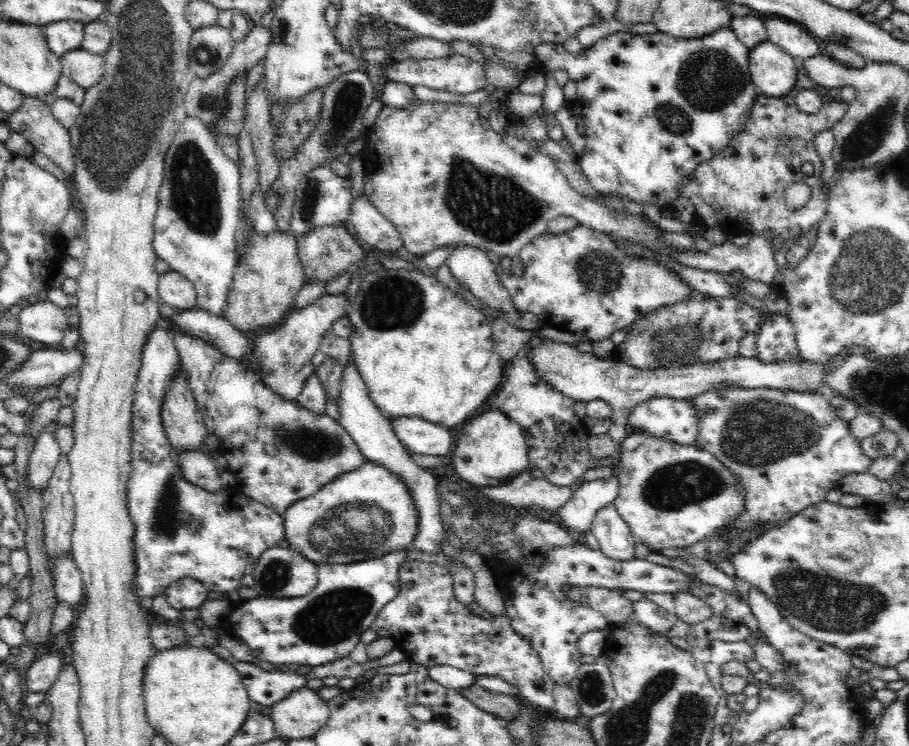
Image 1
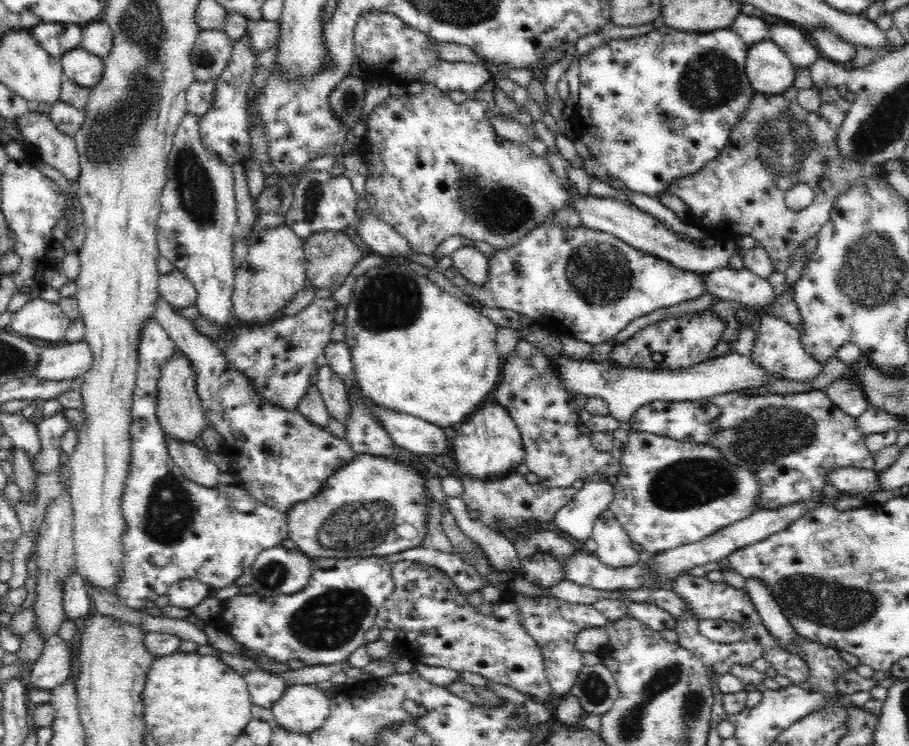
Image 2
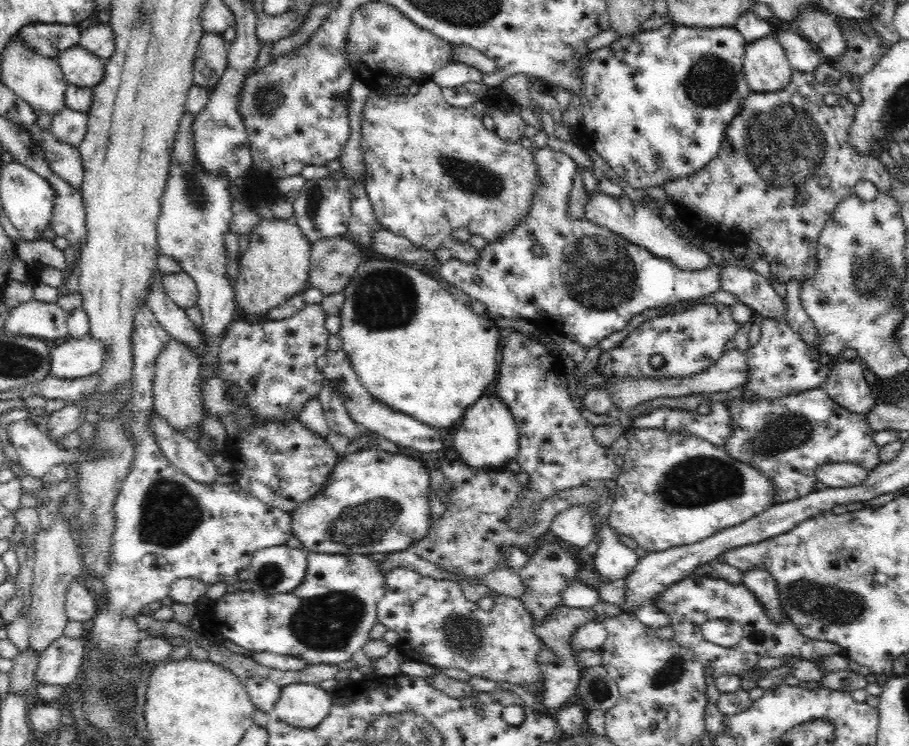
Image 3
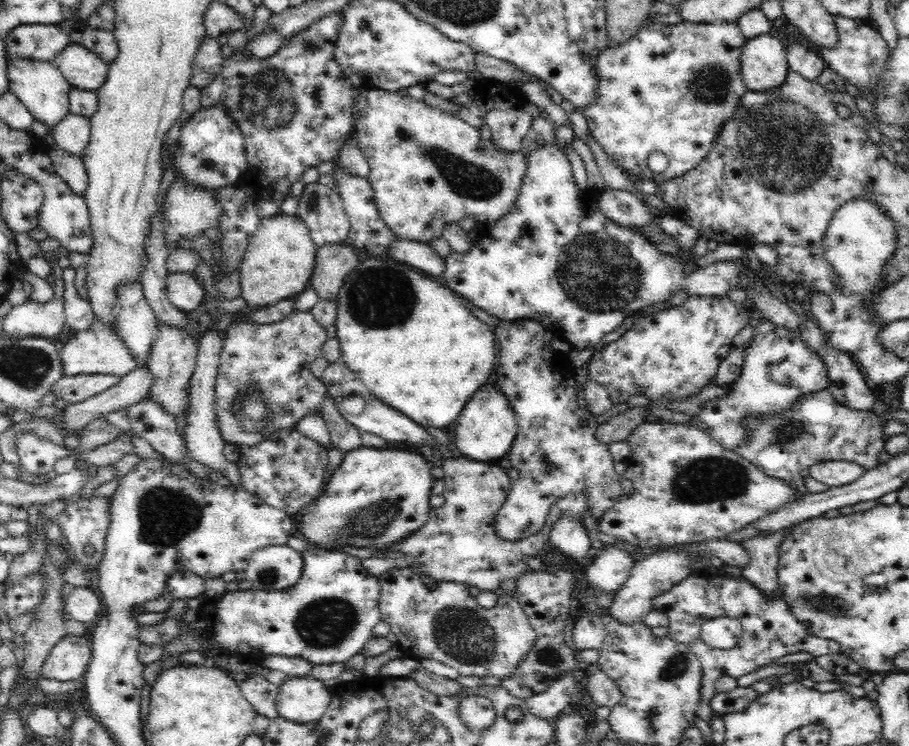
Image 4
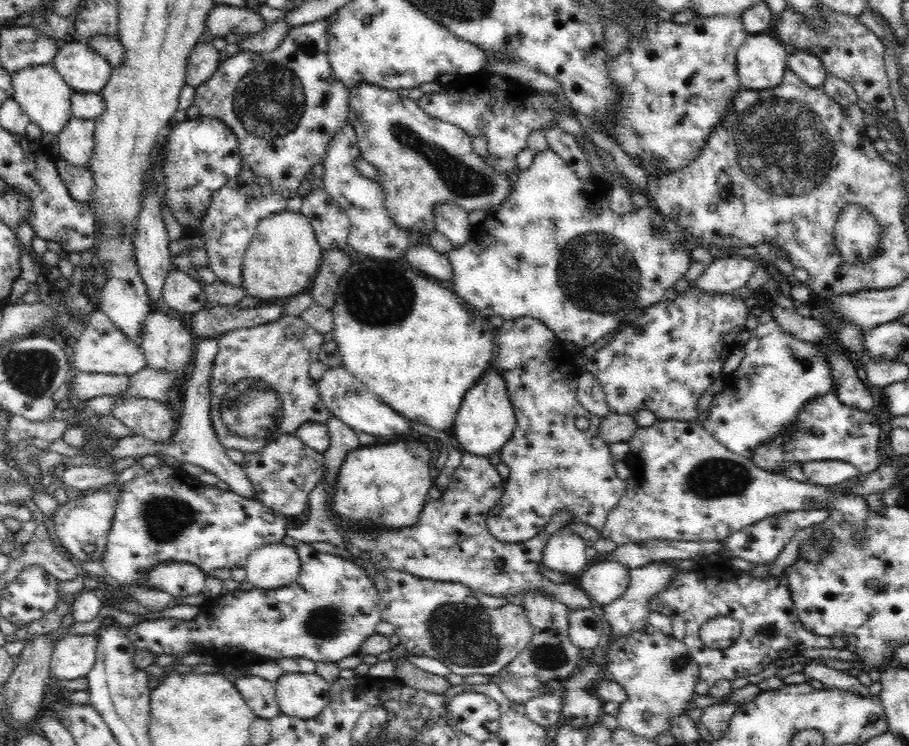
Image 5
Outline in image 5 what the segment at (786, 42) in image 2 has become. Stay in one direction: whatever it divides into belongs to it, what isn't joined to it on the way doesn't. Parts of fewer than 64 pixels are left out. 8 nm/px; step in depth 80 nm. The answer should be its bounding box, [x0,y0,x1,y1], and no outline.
[787,51,828,90]

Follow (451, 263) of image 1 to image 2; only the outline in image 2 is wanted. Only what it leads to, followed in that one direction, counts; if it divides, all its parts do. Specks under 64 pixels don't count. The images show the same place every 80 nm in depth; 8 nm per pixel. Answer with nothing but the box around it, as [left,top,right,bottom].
[451,245,488,286]

